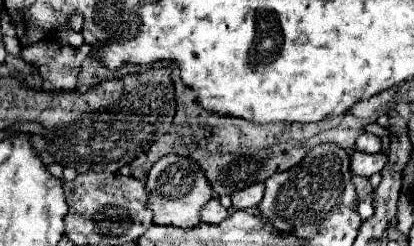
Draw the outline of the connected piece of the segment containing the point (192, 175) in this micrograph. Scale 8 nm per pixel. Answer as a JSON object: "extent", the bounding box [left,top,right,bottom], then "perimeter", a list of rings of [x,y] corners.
{"extent":[148,153,212,227],"perimeter":[[[176,153],[164,155],[158,163],[148,171],[148,205],[154,213],[154,223],[158,225],[178,225],[178,227],[194,227],[200,223],[202,207],[212,199],[212,185],[204,177],[200,165],[194,159],[182,157]]]}

